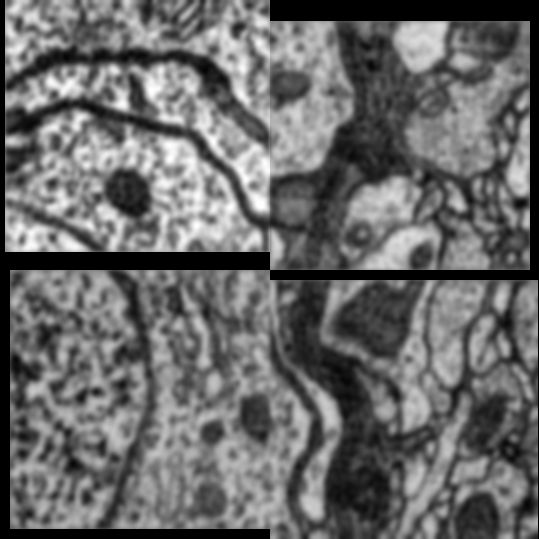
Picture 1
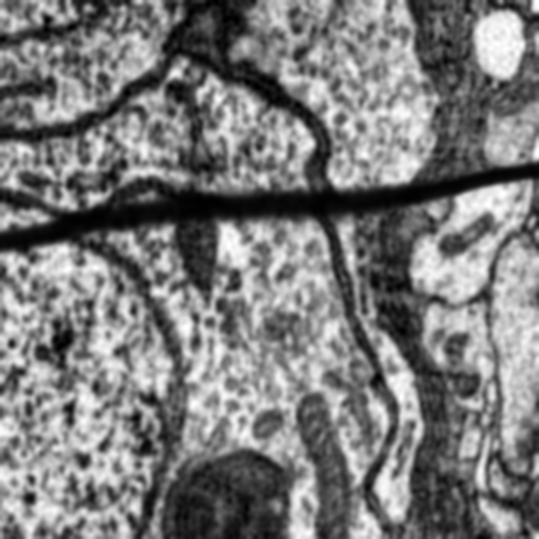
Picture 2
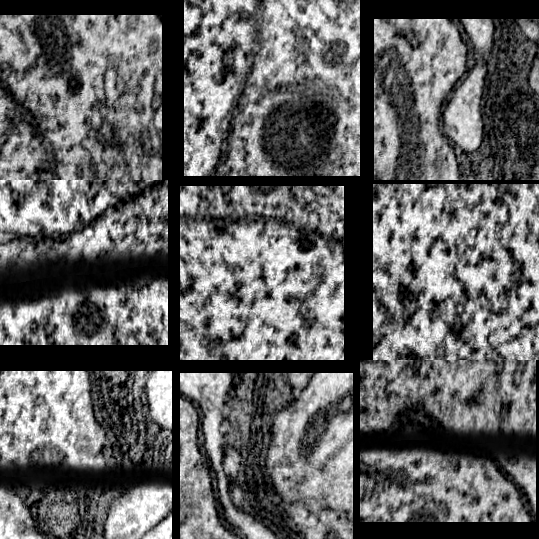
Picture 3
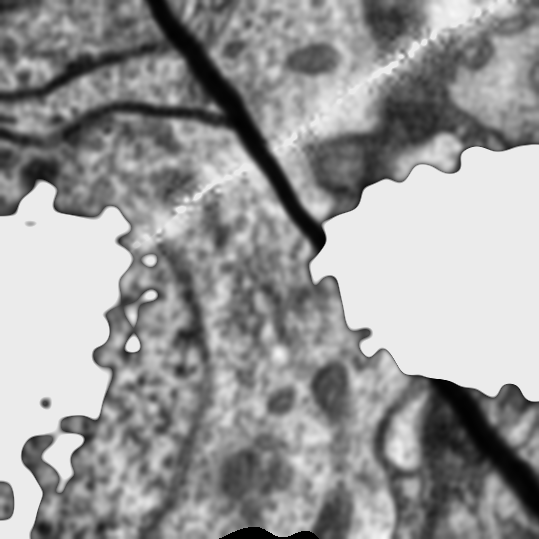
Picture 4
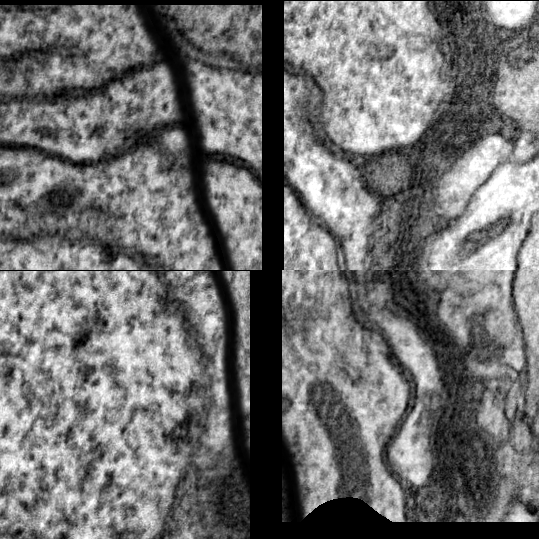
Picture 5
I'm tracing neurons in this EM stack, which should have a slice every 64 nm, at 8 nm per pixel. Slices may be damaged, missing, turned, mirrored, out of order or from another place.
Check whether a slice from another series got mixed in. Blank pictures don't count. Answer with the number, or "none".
none

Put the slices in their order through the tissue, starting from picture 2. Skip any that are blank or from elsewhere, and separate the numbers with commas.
2, 5, 3, 4, 1

